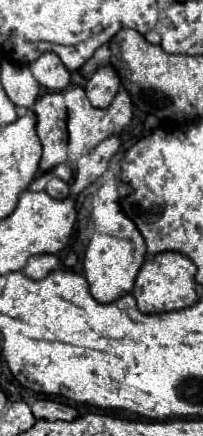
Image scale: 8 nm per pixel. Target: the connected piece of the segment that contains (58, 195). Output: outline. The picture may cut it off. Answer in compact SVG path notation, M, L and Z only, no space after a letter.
M53 177L53 179L47 183L45 191L47 191L53 199L67 199L67 197L69 197L69 185L67 185L65 181L57 179L57 177Z

